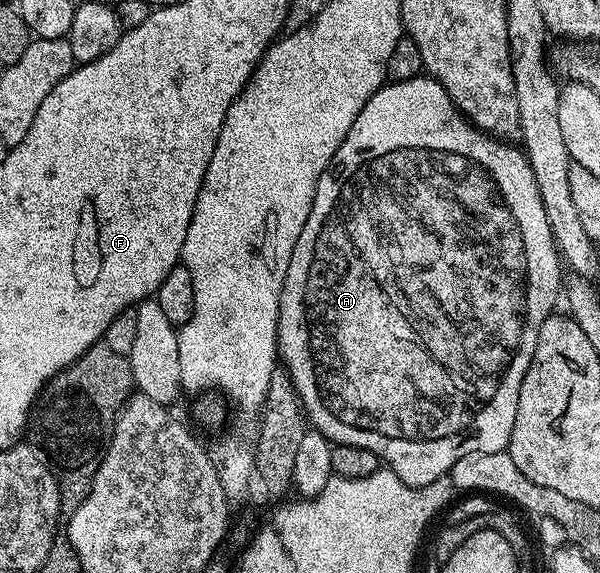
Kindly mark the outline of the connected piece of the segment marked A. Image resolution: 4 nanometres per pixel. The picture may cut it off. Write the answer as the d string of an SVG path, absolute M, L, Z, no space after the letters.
M423 75L404 79L403 81L390 81L369 97L344 143L330 160L330 166L320 175L320 183L316 183L316 199L312 203L312 211L304 223L304 231L300 231L300 239L296 239L296 247L292 251L292 259L288 263L288 275L284 275L284 287L280 295L280 315L278 316L278 355L286 373L292 379L296 391L302 400L302 408L306 410L306 420L313 428L322 432L334 445L351 445L352 447L365 447L376 455L383 466L389 467L404 483L409 485L427 485L433 481L441 481L450 472L456 459L464 459L464 455L473 453L500 453L510 444L512 427L516 423L516 407L520 399L520 383L524 383L524 375L530 366L532 355L536 351L536 339L544 319L548 319L555 308L554 296L559 296L563 288L562 271L563 262L560 252L554 244L554 236L548 227L548 215L544 215L544 203L540 199L540 191L536 187L536 175L532 175L532 167L528 163L525 152L517 144L507 143L497 137L491 137L477 129L464 114L452 103L448 91L435 77Z

